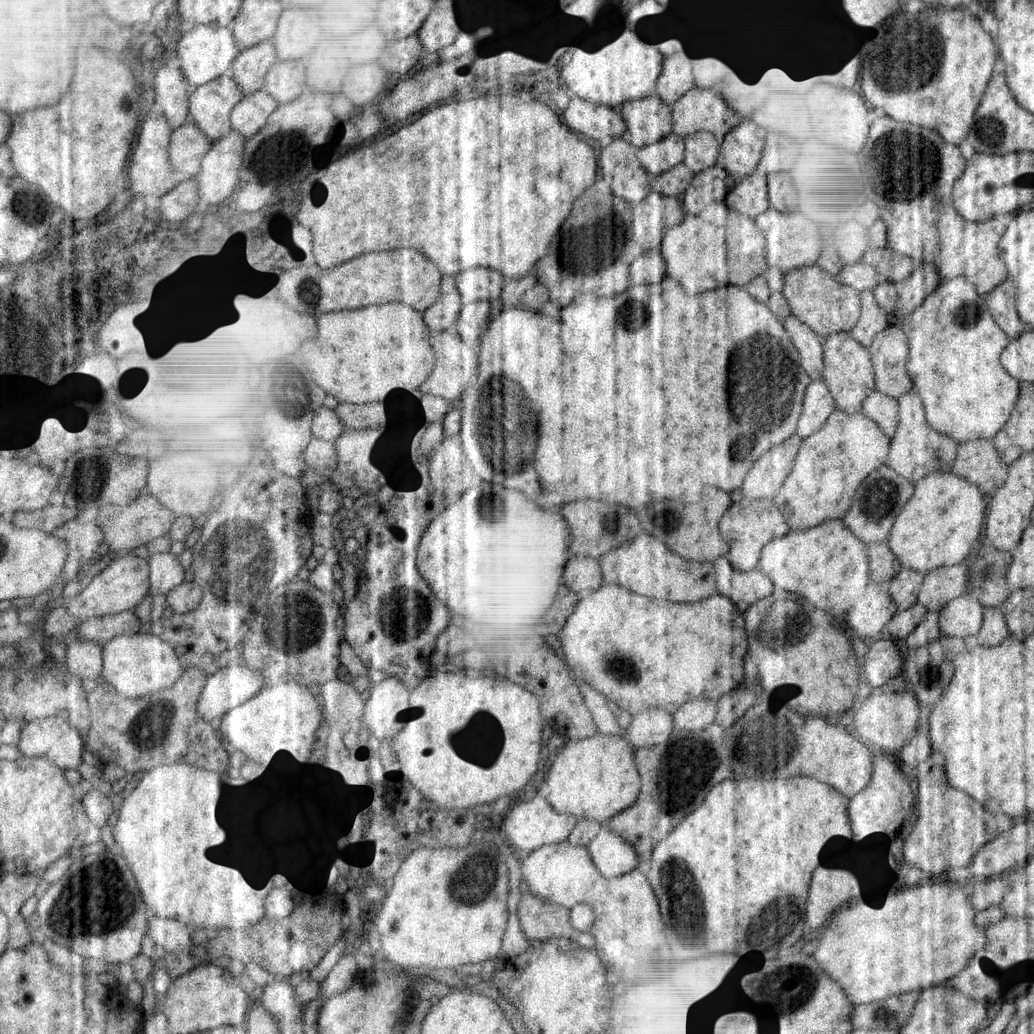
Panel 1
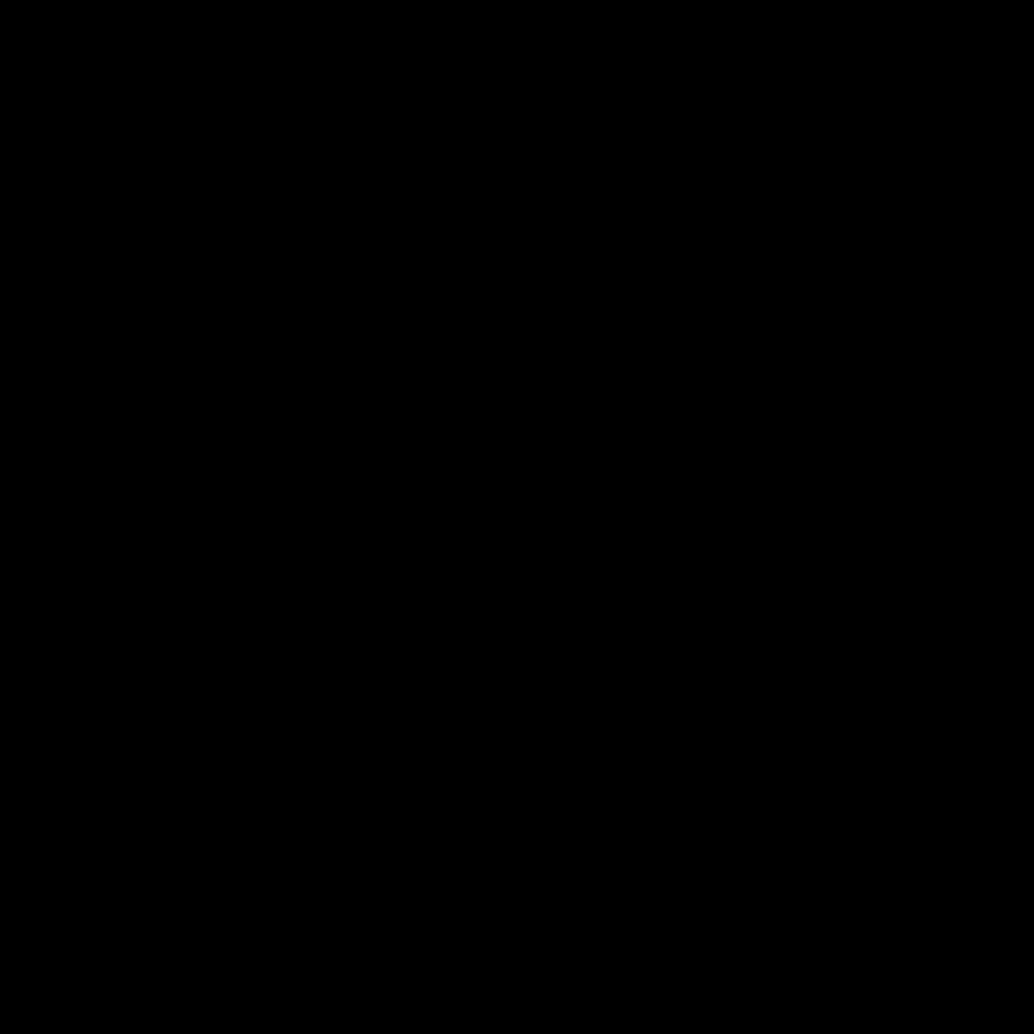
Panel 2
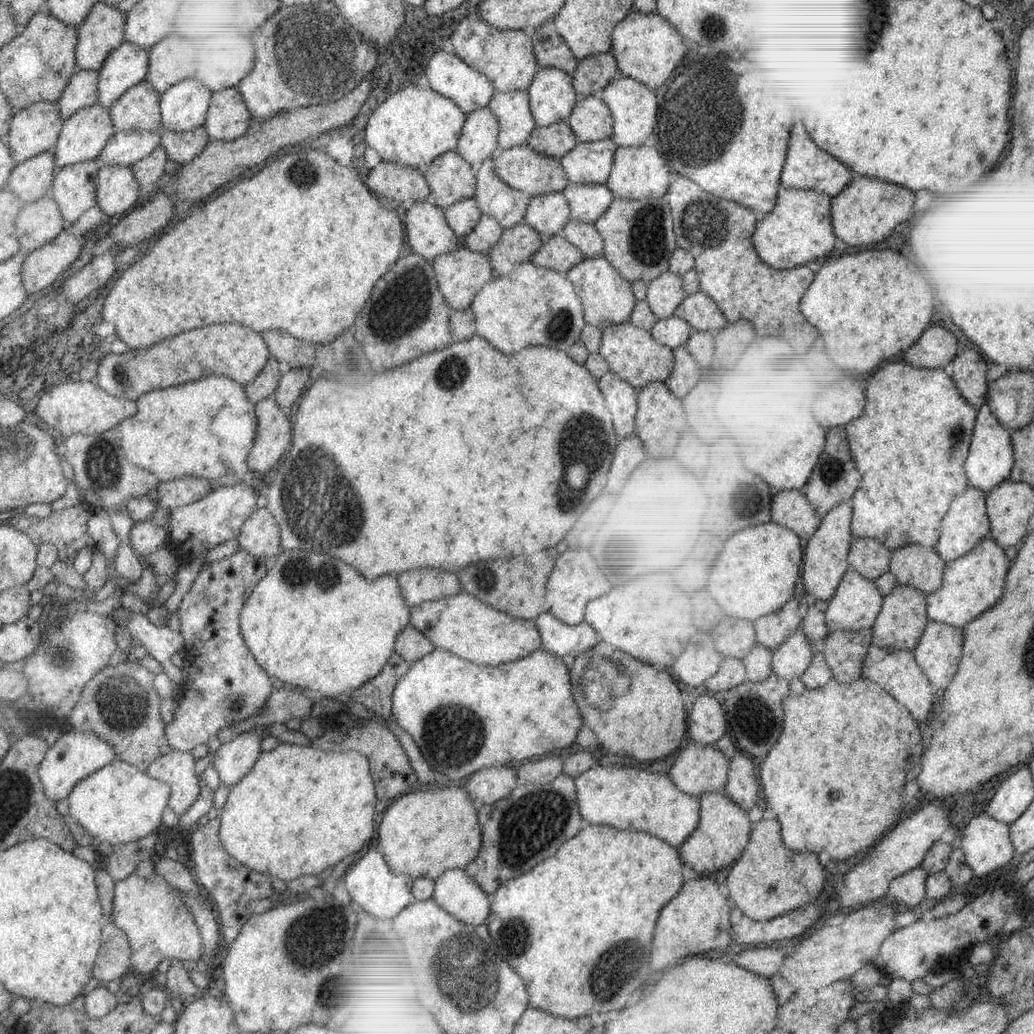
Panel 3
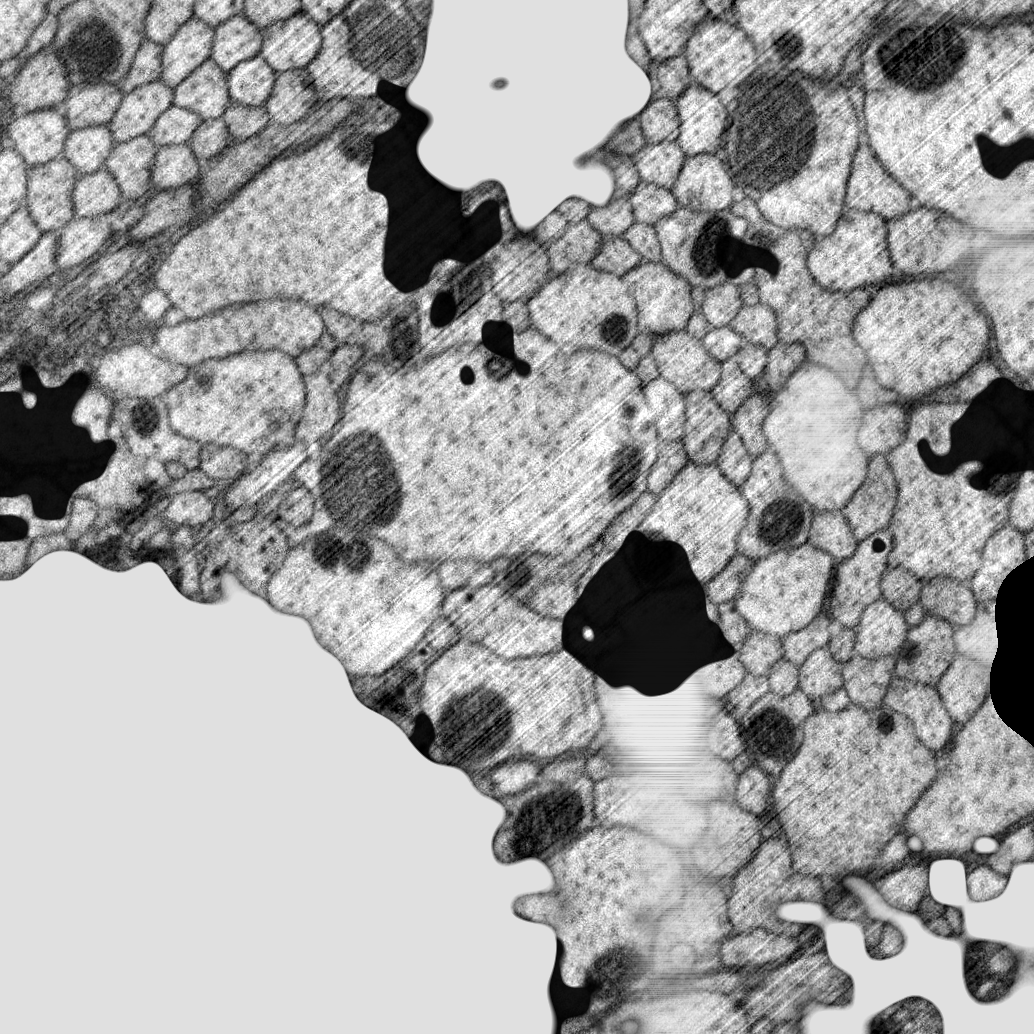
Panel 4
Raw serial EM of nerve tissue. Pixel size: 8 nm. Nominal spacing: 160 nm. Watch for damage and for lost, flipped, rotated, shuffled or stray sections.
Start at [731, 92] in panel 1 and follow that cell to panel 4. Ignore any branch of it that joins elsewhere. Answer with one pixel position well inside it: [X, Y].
[625, 139]

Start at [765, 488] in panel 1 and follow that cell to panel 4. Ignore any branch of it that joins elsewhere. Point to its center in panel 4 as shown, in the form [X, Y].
[617, 533]

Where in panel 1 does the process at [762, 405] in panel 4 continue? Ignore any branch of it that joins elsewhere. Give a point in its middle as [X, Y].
[888, 351]

